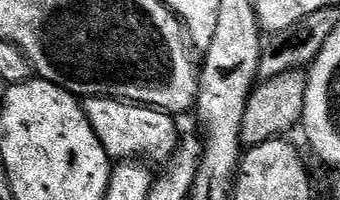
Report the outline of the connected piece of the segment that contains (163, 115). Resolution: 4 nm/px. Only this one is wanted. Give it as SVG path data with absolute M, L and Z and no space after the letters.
M91 96L81 101L88 122L96 138L110 155L111 161L125 161L127 158L144 158L169 161L179 146L178 125L171 113L144 104L132 104L115 100L112 96Z

